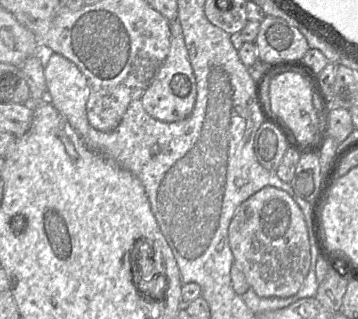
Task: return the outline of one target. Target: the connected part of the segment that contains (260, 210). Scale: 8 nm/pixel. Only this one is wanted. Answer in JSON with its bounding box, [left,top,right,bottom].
[228,186,310,298]

